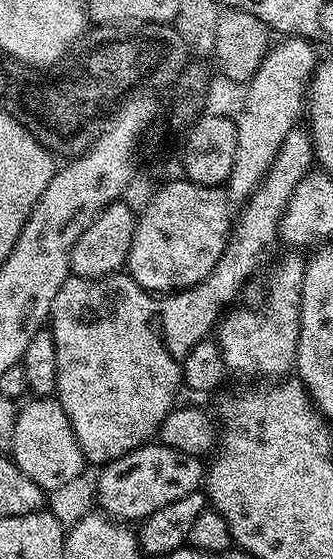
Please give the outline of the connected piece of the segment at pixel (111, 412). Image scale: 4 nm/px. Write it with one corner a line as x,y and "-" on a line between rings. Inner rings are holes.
294,127
290,130
290,134
286,134
286,138
282,142
282,147
278,150
278,154
274,154
274,162
270,166
270,170
262,178
262,182
254,190
254,194
250,199
245,200
239,209
239,212
241,211
240,217
237,220
235,217
234,227
230,232
231,239
229,239
227,246
224,248
223,254
218,258
214,270
210,270
210,274
206,274
206,278
194,286
159,296
147,292
142,286
138,286
138,282
134,282
131,276
127,274
103,276
97,280
69,275
68,280
62,282
58,294
52,299
52,314
50,317
50,329
52,331
54,346
57,348
57,378
54,396
55,399
59,400
62,410
66,414
66,418
70,418
70,426
74,430
74,438
78,438
78,446
82,450
84,459
89,465
96,464
95,466
103,466
112,460
122,458
127,452
132,452
136,448
141,448
143,444
149,443
159,433
162,422
168,417
169,412
172,411
174,405
177,403
176,391
181,391
182,388
184,359
187,358
188,352
194,345
209,339
210,333
217,327
218,321
225,315
229,305
233,303
231,300
235,298
236,294
243,288
244,283
255,272
260,259
271,250
272,243
277,243
280,234
280,220
284,216
286,206
290,202
290,198
294,194
298,182
302,182
302,178
313,171
313,168
312,133
308,131
307,127

